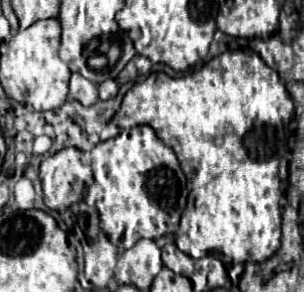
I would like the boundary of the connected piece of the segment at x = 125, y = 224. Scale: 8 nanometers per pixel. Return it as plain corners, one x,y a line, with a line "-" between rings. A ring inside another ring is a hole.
138,125
132,129
122,129
114,139
100,141
90,153
94,184
87,189
84,201
97,209
99,226
108,235
108,239
118,247
118,251
130,249
138,239
152,239
156,243
153,239
174,233
178,229
180,215
186,207
188,197
186,175
182,173
174,151
170,151
170,147
166,147
154,135
152,127

